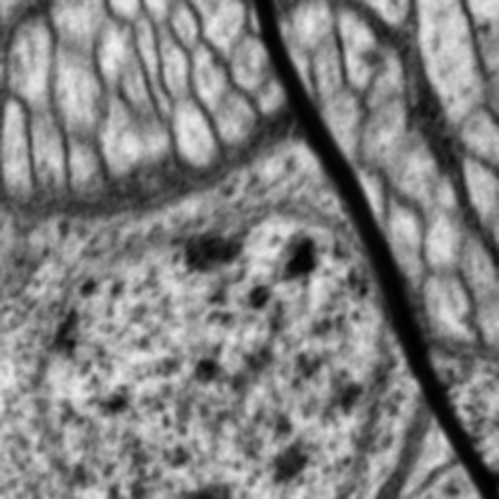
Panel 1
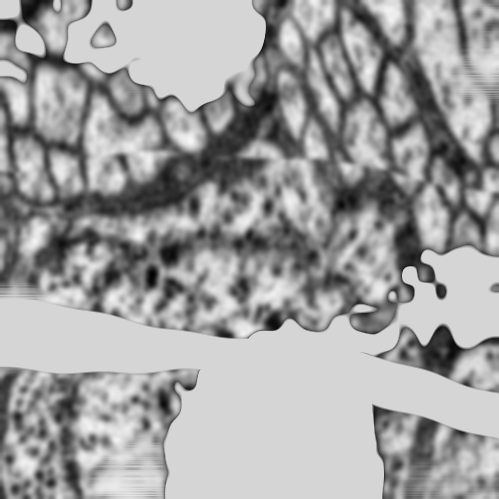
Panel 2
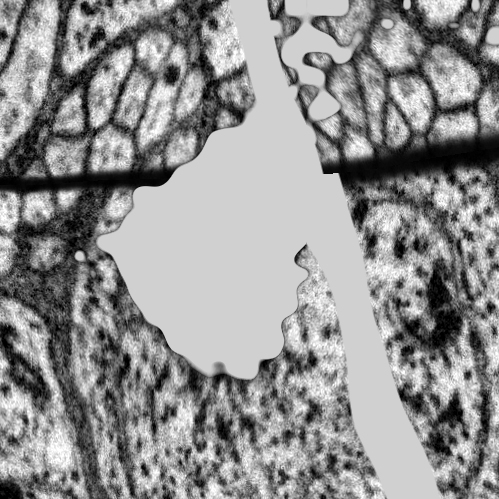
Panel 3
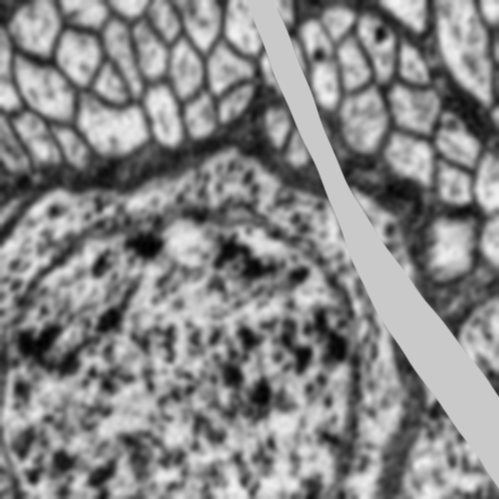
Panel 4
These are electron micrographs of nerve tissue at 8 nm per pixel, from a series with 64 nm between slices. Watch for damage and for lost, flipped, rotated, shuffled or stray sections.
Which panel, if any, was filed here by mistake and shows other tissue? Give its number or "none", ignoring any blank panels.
none

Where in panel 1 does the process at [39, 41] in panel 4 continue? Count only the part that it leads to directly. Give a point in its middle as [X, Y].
[78, 10]

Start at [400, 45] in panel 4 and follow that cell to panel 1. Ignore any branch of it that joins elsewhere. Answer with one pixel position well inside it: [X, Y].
[390, 82]

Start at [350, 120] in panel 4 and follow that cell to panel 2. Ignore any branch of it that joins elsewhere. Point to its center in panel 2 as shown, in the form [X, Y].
[365, 142]

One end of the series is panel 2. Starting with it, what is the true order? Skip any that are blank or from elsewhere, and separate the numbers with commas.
2, 1, 3, 4

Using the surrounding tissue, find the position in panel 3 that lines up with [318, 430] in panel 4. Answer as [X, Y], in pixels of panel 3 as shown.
[140, 414]

